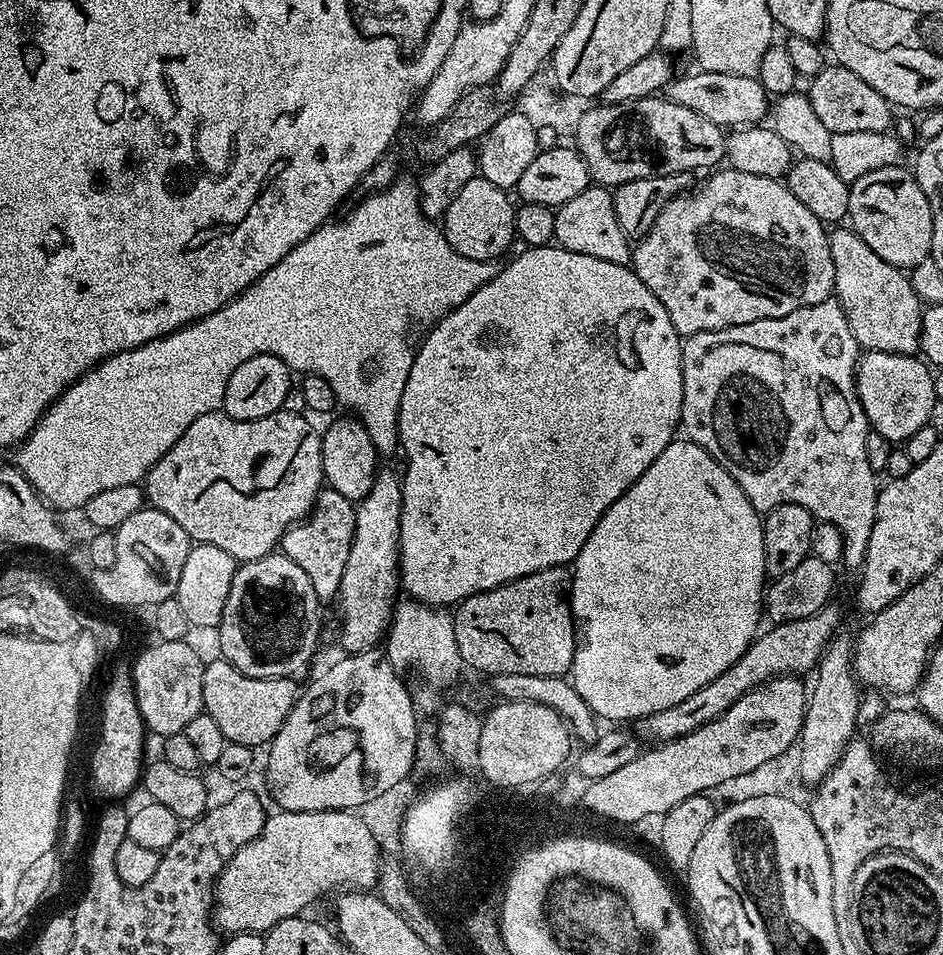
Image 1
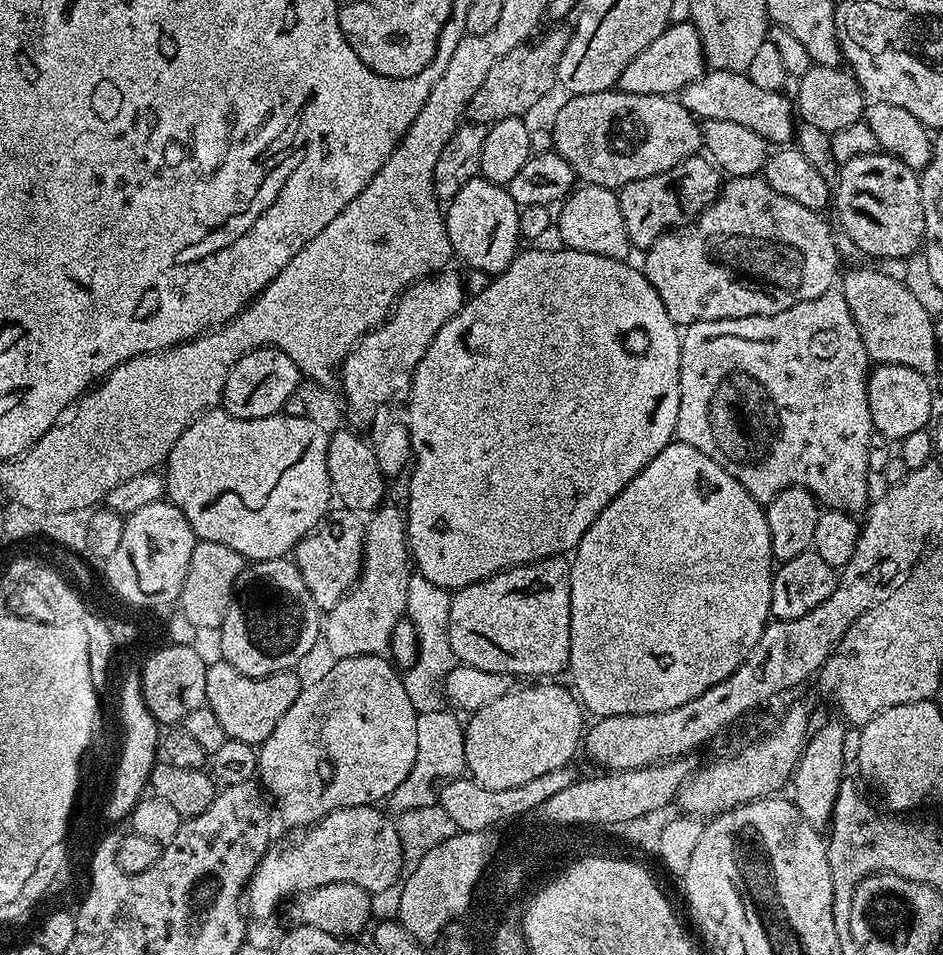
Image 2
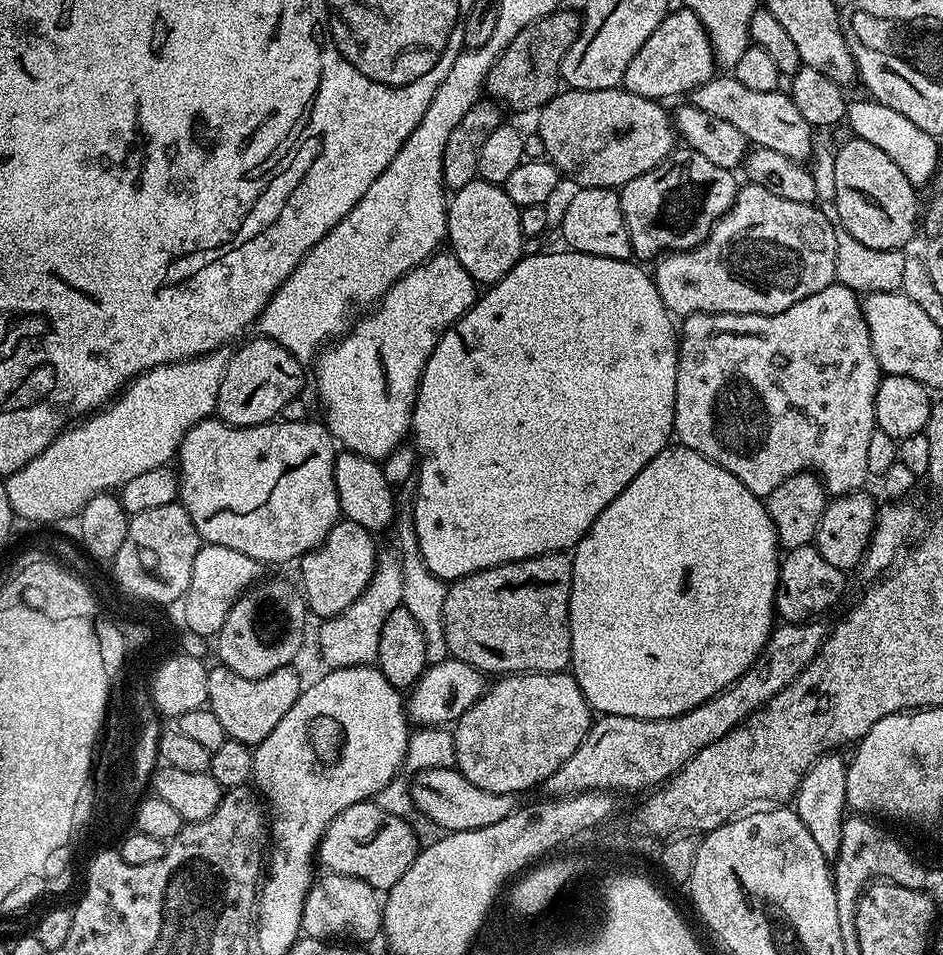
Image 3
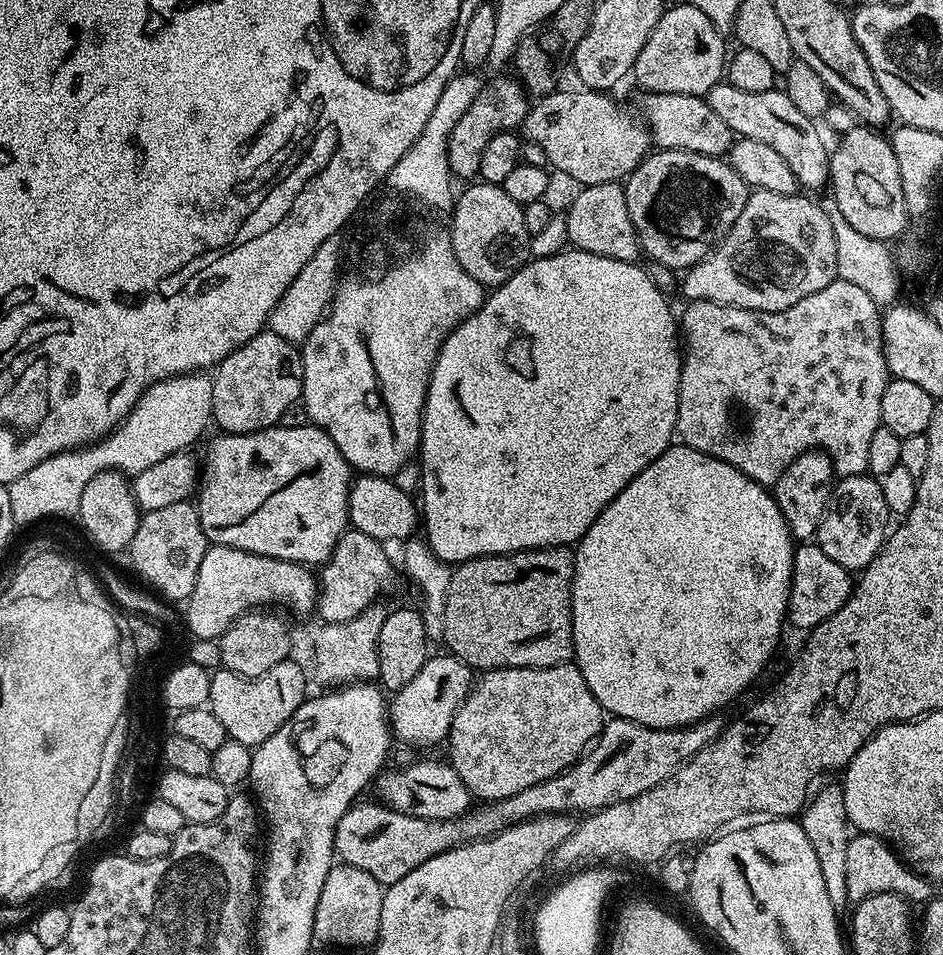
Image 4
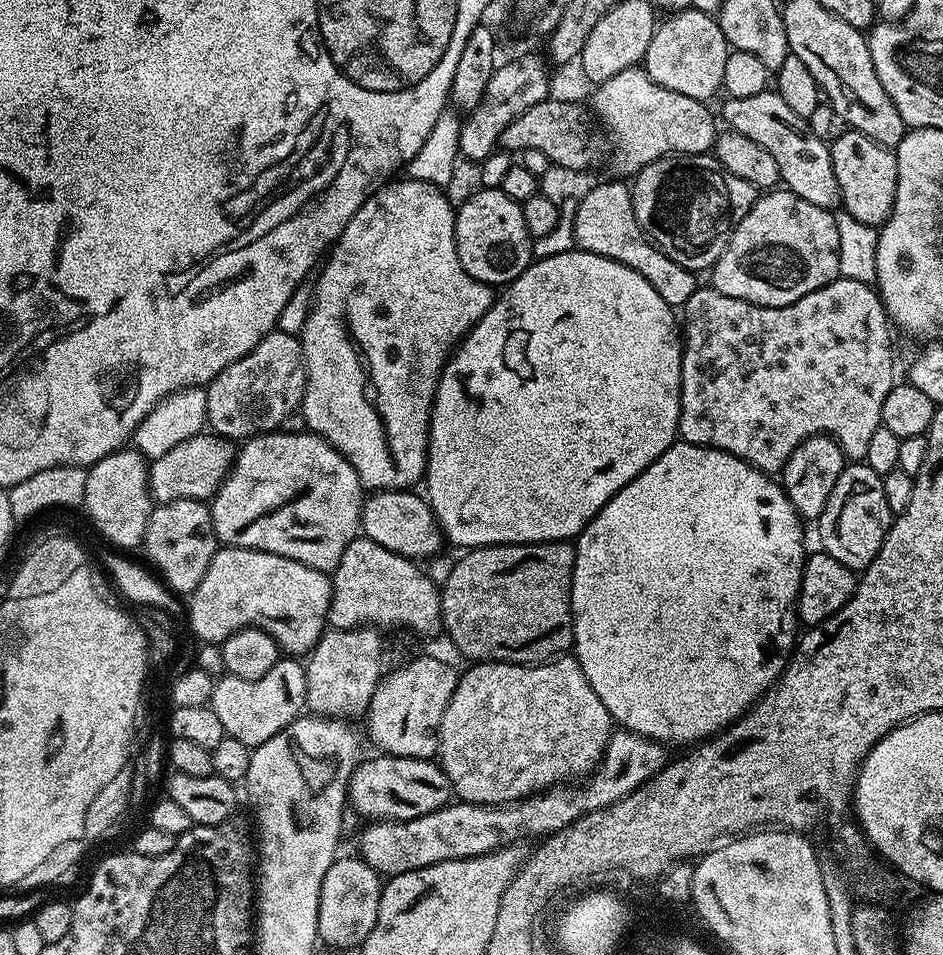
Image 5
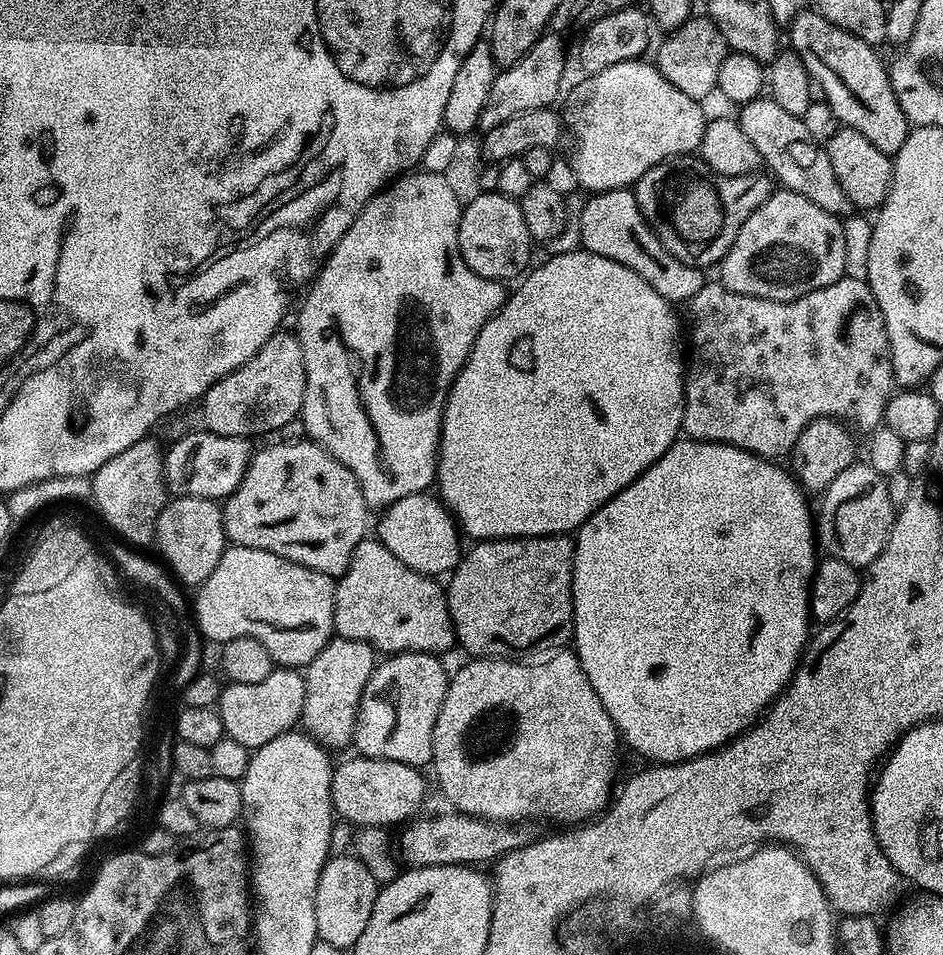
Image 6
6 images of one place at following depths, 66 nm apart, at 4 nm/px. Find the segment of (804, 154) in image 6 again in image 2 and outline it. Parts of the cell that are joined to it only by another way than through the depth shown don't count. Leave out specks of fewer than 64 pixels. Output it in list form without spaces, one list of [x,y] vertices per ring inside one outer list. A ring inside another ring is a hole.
[[[726,70],[705,71],[703,76],[690,82],[678,93],[680,104],[686,106],[686,110],[690,110],[701,121],[738,122],[738,126],[746,126],[746,130],[754,130],[754,134],[762,134],[762,138],[772,146],[787,145],[798,127],[794,119],[793,101],[786,97],[784,92],[762,90],[759,86],[754,86],[754,82],[750,82],[750,78],[743,72]]]

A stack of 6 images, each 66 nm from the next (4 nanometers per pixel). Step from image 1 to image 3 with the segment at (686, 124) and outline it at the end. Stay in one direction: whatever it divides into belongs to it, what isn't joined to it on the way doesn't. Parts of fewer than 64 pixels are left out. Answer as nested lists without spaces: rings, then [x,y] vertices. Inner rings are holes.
[[[623,86],[589,92],[581,88],[561,90],[549,104],[539,109],[538,133],[545,146],[547,159],[551,160],[567,179],[569,176],[576,186],[619,190],[626,182],[638,178],[638,174],[654,170],[654,166],[673,155],[678,144],[678,133],[673,117],[664,107],[663,103],[642,98]]]

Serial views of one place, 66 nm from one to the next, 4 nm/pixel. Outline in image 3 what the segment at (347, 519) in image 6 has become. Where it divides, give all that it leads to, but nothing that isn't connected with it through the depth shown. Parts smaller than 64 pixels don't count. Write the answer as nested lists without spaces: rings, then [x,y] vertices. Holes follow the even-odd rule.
[[[209,418],[198,422],[182,438],[178,461],[178,500],[183,504],[184,509],[190,514],[194,526],[198,530],[201,541],[204,544],[217,544],[226,546],[230,550],[238,550],[238,554],[246,554],[250,558],[259,560],[261,565],[284,564],[287,560],[295,561],[304,556],[310,550],[314,550],[330,534],[330,530],[336,525],[336,521],[341,519],[340,503],[338,502],[338,490],[334,482],[334,466],[338,455],[338,444],[331,431],[324,428],[314,418],[307,418],[304,421],[290,422],[277,418],[266,424],[250,426],[249,428],[234,428],[230,424],[225,424],[219,418]]]

